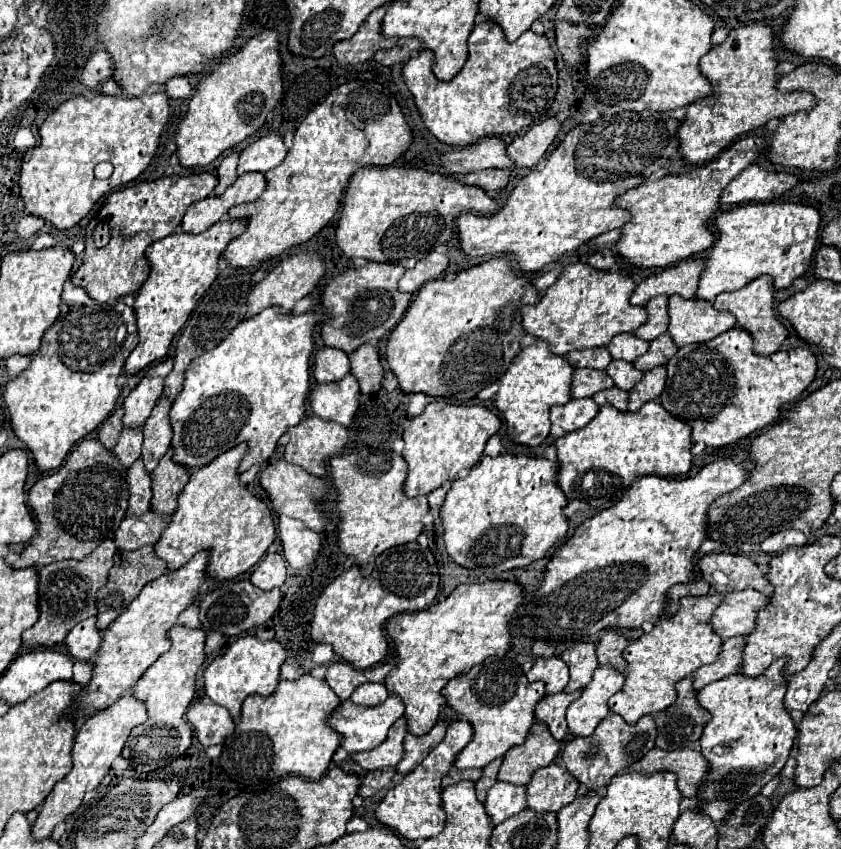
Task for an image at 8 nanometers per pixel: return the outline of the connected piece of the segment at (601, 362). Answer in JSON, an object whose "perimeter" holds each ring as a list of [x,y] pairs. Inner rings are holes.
{"perimeter":[[[596,347],[596,349],[580,349],[580,351],[570,351],[566,359],[574,367],[592,367],[592,369],[606,369],[608,363],[612,361],[612,355],[608,355],[606,347]]]}

